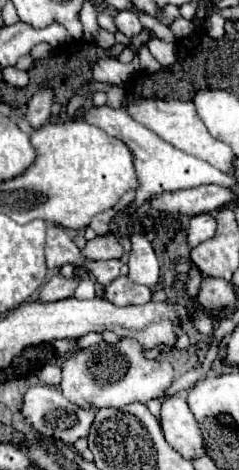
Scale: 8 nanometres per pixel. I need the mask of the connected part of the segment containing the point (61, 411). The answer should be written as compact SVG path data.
M35 385L25 393L25 403L23 403L23 415L27 417L27 421L45 437L53 437L53 439L61 439L65 443L75 443L79 437L87 437L89 427L95 419L97 409L89 407L83 409L71 401L67 401L61 393L59 387L53 385Z

